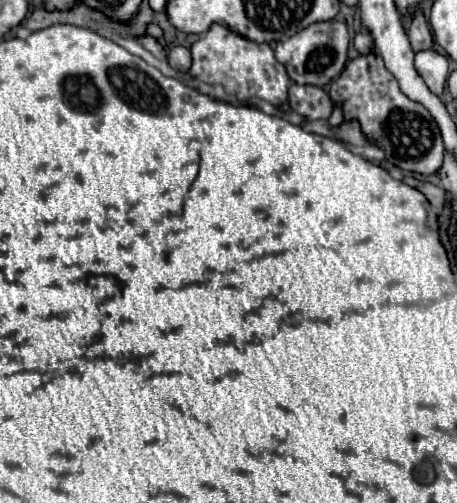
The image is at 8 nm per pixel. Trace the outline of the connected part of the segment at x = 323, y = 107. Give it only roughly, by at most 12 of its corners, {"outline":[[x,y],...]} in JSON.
{"outline":[[292,83],[292,111],[304,121],[332,115],[328,93]]}

